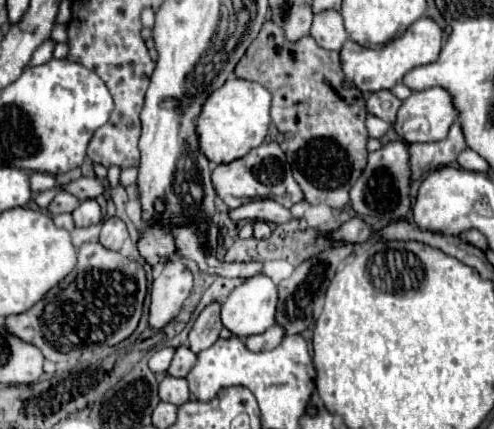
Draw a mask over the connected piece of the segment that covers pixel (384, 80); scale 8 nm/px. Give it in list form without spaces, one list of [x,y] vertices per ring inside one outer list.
[[[422,17],[420,21],[414,21],[404,31],[404,35],[386,43],[380,49],[368,49],[368,47],[362,47],[354,41],[346,41],[340,49],[340,63],[342,63],[342,71],[344,71],[344,87],[356,87],[362,93],[364,91],[376,93],[382,89],[392,89],[398,81],[402,81],[402,77],[410,69],[436,61],[440,47],[442,47],[442,29],[430,17]]]

